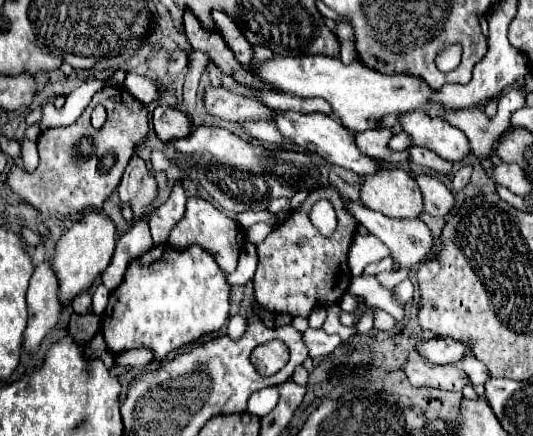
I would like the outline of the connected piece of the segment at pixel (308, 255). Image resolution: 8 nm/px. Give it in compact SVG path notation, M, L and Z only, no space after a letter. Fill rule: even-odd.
M321 188L309 194L309 198L303 202L299 210L293 210L291 216L285 220L285 224L277 226L275 232L271 232L259 246L259 266L253 278L255 288L255 300L271 310L271 312L283 312L291 316L309 316L315 306L331 306L341 302L343 292L349 286L349 266L347 266L347 252L353 242L357 230L357 220L343 208L341 196L335 188ZM321 198L327 198L335 212L339 226L337 230L325 238L317 232L317 228L309 220L309 212L313 204Z

